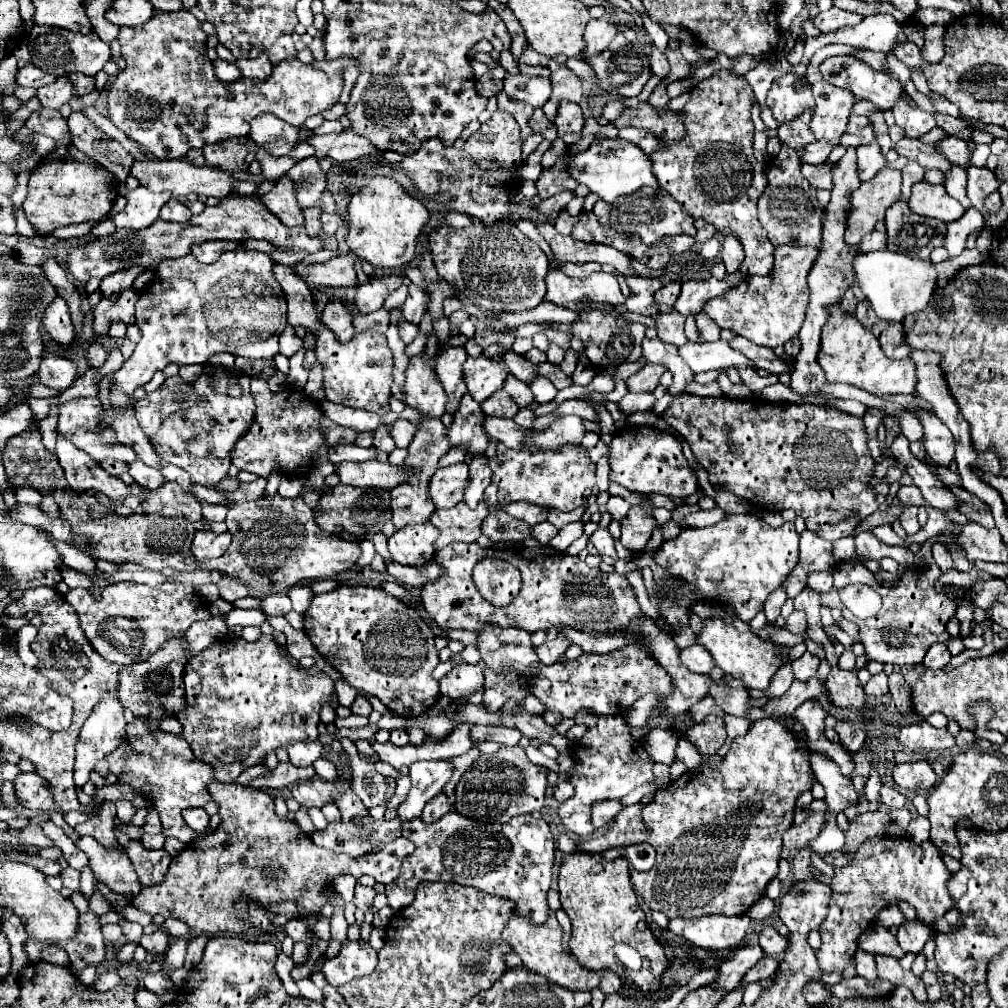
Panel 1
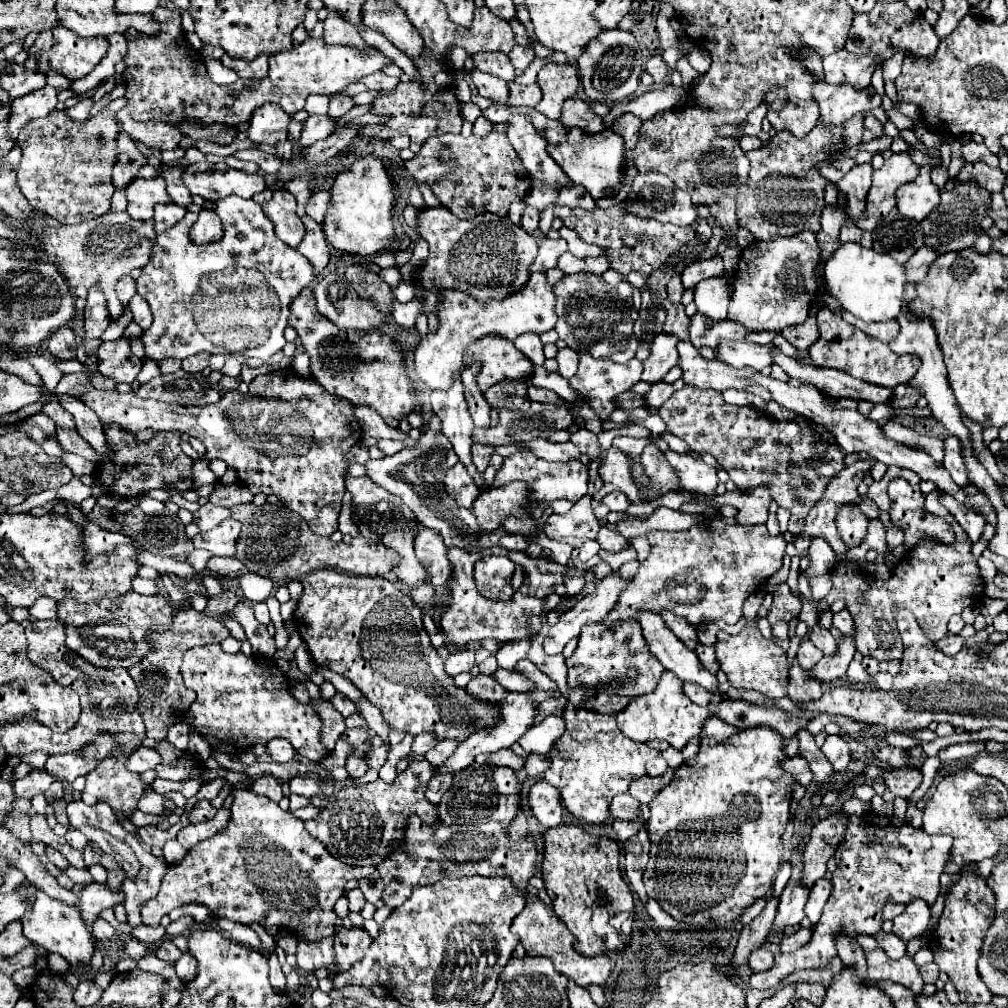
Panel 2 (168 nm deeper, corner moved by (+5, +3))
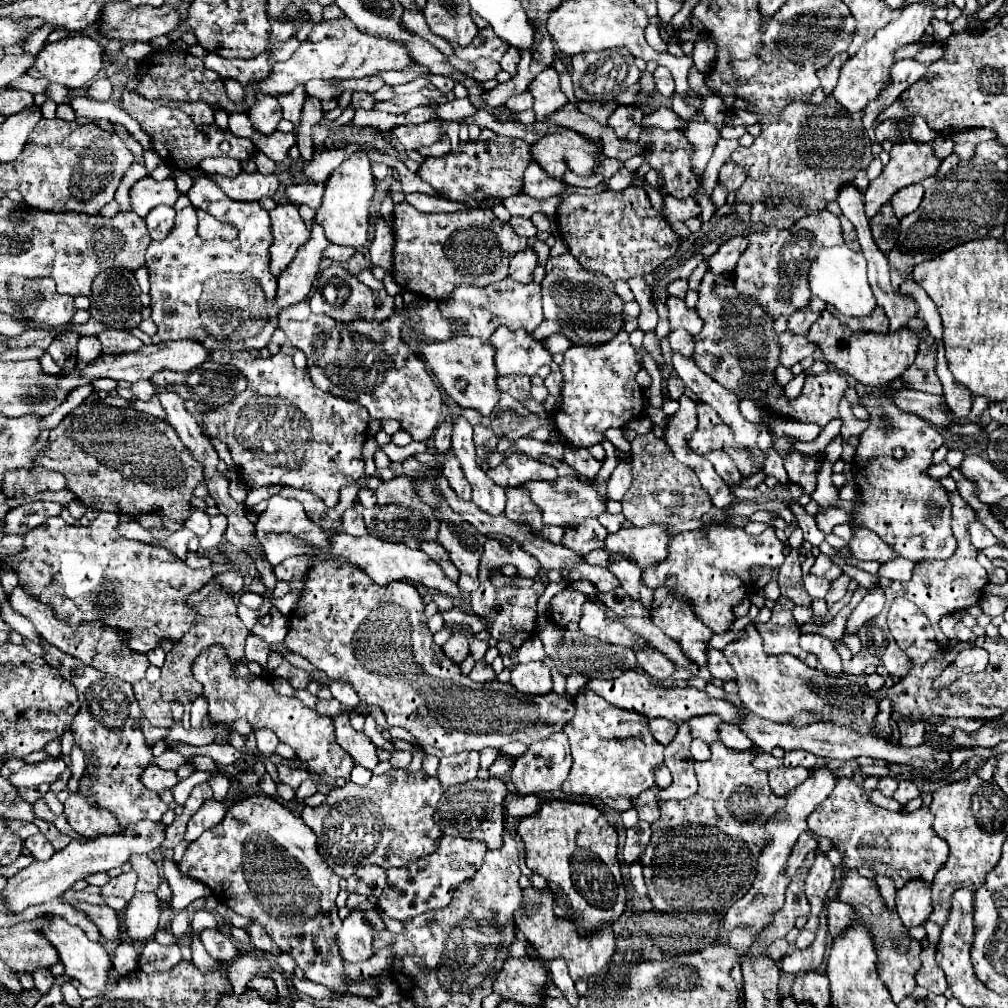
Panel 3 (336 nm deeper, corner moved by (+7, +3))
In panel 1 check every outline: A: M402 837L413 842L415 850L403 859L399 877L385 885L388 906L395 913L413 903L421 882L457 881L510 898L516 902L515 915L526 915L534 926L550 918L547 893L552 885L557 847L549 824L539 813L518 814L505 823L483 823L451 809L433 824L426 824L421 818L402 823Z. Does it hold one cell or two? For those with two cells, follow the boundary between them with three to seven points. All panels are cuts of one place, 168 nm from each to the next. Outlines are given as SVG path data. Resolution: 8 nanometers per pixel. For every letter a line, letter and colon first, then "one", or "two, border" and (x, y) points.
A: one

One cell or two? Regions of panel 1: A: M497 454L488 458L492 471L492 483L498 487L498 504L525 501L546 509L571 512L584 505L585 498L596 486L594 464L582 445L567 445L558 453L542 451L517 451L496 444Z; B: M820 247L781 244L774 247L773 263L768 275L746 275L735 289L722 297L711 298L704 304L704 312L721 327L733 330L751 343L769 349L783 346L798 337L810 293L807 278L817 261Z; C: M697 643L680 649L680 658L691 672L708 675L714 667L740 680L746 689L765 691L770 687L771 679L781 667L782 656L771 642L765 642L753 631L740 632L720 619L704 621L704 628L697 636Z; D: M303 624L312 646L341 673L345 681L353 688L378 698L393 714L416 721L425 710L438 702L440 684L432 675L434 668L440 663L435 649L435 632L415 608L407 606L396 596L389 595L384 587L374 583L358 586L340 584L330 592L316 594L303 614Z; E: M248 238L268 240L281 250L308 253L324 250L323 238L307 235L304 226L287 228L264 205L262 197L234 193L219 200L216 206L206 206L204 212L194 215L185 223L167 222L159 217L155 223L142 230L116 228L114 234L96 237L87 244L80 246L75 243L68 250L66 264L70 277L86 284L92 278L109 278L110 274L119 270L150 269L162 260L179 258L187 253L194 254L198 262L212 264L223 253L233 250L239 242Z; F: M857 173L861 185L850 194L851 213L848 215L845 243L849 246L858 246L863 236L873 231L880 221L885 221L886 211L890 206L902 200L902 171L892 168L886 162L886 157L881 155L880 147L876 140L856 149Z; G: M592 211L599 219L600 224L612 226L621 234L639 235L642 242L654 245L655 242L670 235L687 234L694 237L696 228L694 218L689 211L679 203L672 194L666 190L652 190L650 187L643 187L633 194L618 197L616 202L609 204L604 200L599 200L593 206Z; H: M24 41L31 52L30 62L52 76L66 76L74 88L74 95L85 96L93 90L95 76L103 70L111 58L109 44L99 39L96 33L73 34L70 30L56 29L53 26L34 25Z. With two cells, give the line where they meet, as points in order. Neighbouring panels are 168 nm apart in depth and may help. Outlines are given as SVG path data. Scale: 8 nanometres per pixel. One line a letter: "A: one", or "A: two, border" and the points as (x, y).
A: one
B: one
C: two, border (698, 644), (710, 654), (716, 666)
D: one
E: two, border (238, 242), (231, 239), (211, 239), (194, 243), (189, 248), (190, 252)
F: two, border (887, 165), (871, 180), (862, 182)
G: one
H: two, border (65, 75), (72, 72), (80, 72), (94, 79)

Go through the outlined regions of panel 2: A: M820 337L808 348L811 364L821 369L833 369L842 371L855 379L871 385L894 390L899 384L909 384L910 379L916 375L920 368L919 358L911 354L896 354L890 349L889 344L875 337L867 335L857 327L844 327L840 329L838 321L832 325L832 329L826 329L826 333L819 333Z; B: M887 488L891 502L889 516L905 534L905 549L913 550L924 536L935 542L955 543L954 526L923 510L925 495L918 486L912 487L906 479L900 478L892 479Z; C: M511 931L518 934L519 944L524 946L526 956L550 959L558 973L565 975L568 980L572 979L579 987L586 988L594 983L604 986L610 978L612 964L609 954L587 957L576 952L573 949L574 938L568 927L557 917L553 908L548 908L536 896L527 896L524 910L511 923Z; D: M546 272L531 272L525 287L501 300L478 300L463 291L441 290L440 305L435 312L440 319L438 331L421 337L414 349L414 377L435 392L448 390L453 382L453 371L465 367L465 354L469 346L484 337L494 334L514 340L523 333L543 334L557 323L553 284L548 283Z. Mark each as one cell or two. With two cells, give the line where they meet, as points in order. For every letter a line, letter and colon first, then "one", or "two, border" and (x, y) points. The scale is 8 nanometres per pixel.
A: one
B: one
C: one
D: one

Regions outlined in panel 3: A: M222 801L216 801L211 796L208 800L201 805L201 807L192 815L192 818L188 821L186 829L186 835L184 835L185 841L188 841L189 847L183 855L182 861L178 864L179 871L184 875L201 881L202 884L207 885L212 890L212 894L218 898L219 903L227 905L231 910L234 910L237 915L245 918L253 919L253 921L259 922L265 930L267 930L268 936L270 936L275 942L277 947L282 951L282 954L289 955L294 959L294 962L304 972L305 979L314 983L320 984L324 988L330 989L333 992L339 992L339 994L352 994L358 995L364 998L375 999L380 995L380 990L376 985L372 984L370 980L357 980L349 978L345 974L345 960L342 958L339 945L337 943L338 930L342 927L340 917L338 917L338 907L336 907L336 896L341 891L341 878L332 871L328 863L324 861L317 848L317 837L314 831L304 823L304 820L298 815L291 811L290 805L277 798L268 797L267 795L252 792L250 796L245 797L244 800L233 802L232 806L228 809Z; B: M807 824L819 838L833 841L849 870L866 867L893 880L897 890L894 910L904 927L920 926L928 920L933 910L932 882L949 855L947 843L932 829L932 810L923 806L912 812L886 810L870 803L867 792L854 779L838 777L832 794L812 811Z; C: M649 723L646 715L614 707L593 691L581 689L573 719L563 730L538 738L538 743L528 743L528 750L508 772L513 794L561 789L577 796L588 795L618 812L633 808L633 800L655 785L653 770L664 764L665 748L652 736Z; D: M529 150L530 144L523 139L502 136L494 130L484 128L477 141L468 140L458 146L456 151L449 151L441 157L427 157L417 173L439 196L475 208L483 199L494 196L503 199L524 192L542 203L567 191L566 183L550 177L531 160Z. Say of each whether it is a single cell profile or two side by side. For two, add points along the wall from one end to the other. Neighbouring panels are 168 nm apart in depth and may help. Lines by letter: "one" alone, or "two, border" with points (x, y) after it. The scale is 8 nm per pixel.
A: two, border (227, 809), (223, 817), (216, 824), (188, 843)
B: two, border (931, 883), (920, 877), (914, 877), (897, 890)
C: two, border (563, 730), (568, 740), (572, 762), (567, 777), (560, 785), (560, 788)
D: two, border (530, 159), (522, 174), (522, 191)

